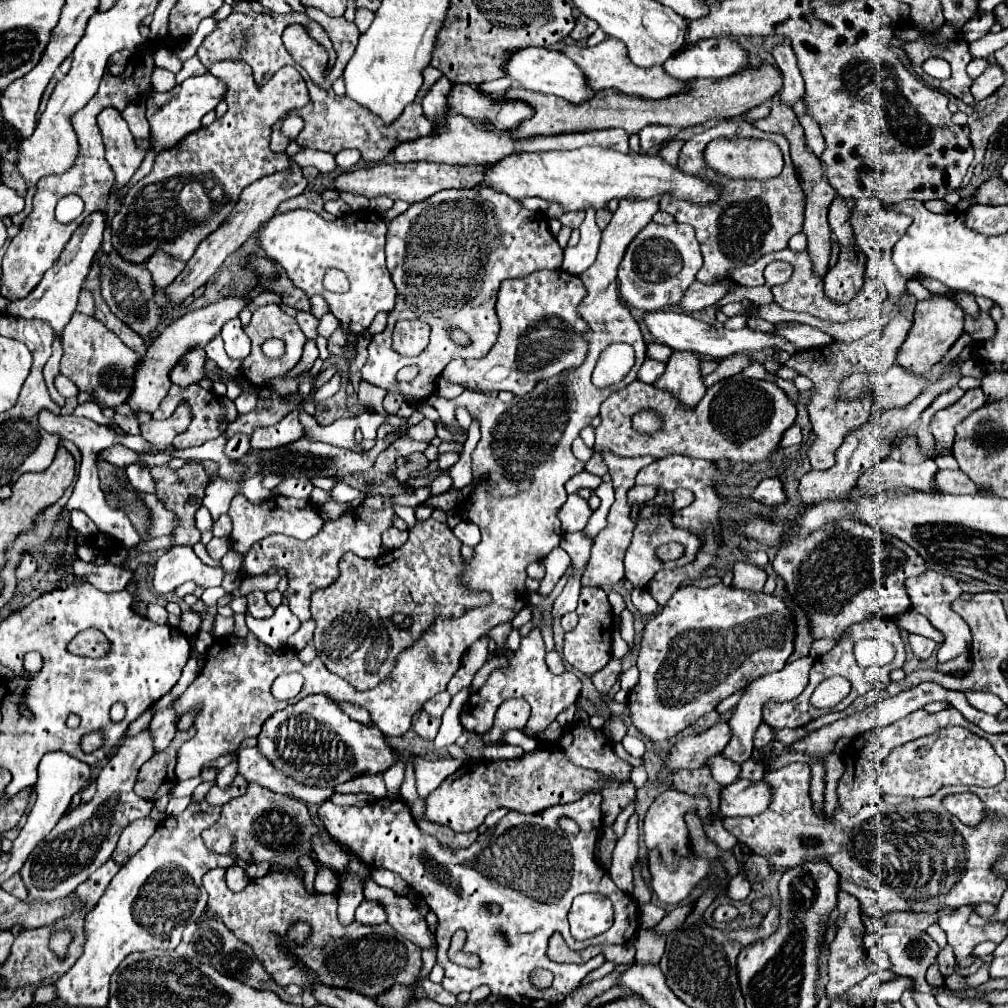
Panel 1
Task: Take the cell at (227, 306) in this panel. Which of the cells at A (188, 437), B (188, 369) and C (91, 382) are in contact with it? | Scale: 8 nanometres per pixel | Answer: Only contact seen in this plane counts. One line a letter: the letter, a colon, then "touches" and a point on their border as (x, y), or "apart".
A: touches (162, 399)
B: touches (180, 359)
C: touches (133, 378)

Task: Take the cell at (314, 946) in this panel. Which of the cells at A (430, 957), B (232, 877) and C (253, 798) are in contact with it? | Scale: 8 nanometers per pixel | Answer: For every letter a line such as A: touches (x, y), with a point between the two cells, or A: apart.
A: touches (422, 963)
B: touches (230, 888)
C: touches (285, 869)

